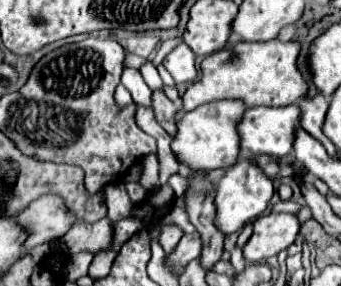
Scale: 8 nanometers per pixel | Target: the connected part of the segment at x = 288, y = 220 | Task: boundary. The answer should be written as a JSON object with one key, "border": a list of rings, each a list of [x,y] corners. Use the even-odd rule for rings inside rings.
{"border":[[[265,213],[255,219],[253,235],[243,247],[249,263],[261,263],[287,249],[299,233],[299,221],[293,213]]]}

